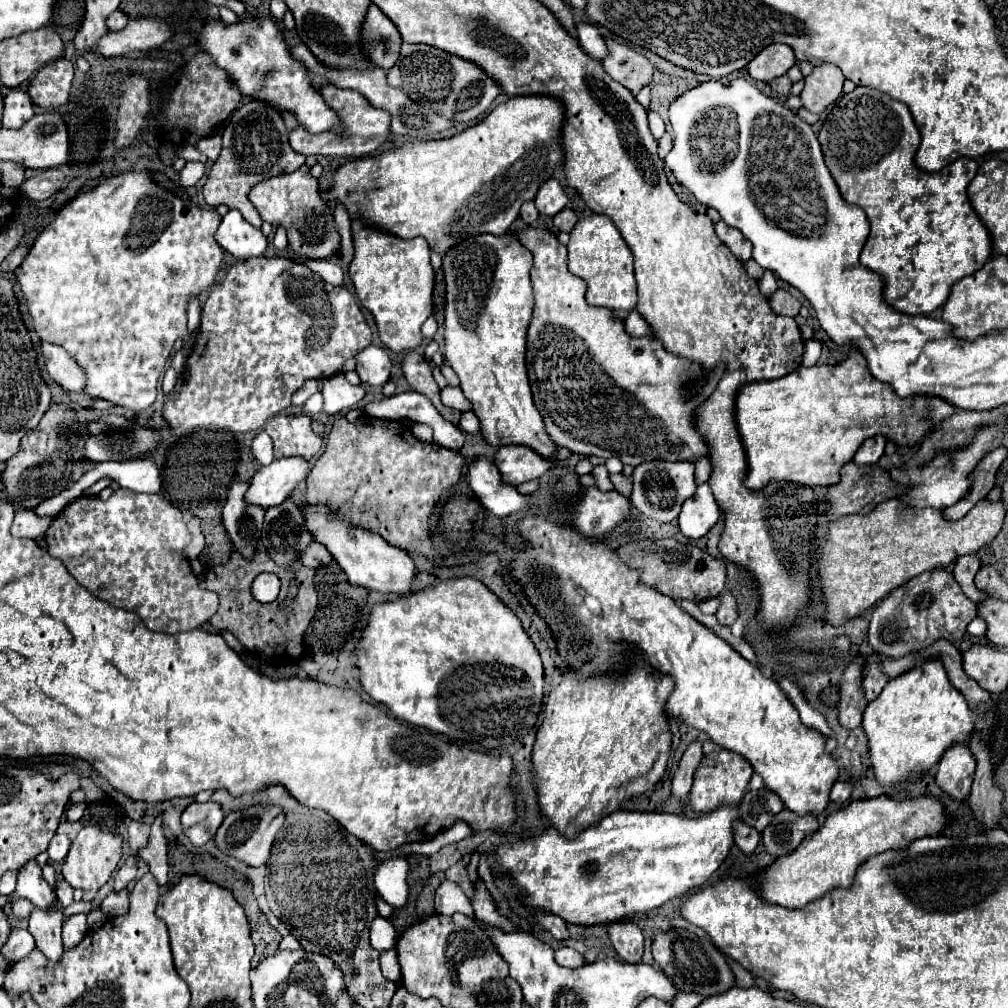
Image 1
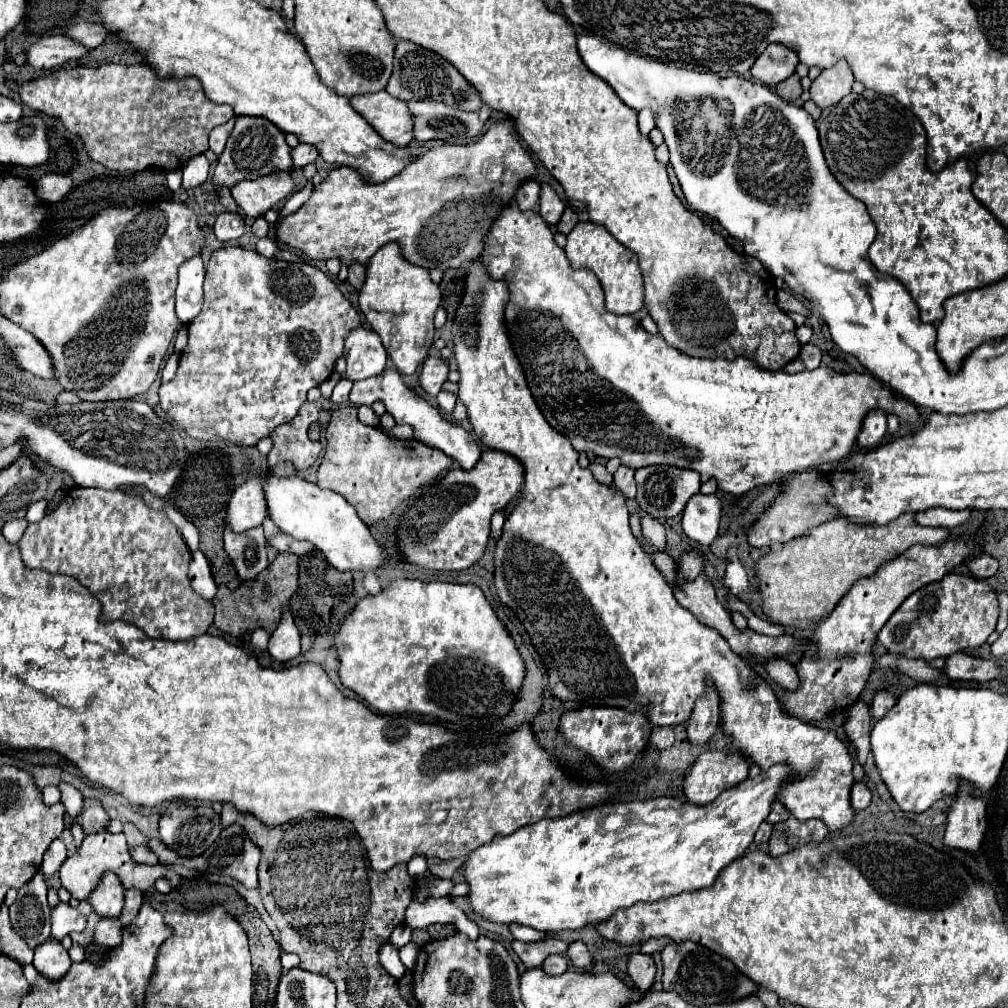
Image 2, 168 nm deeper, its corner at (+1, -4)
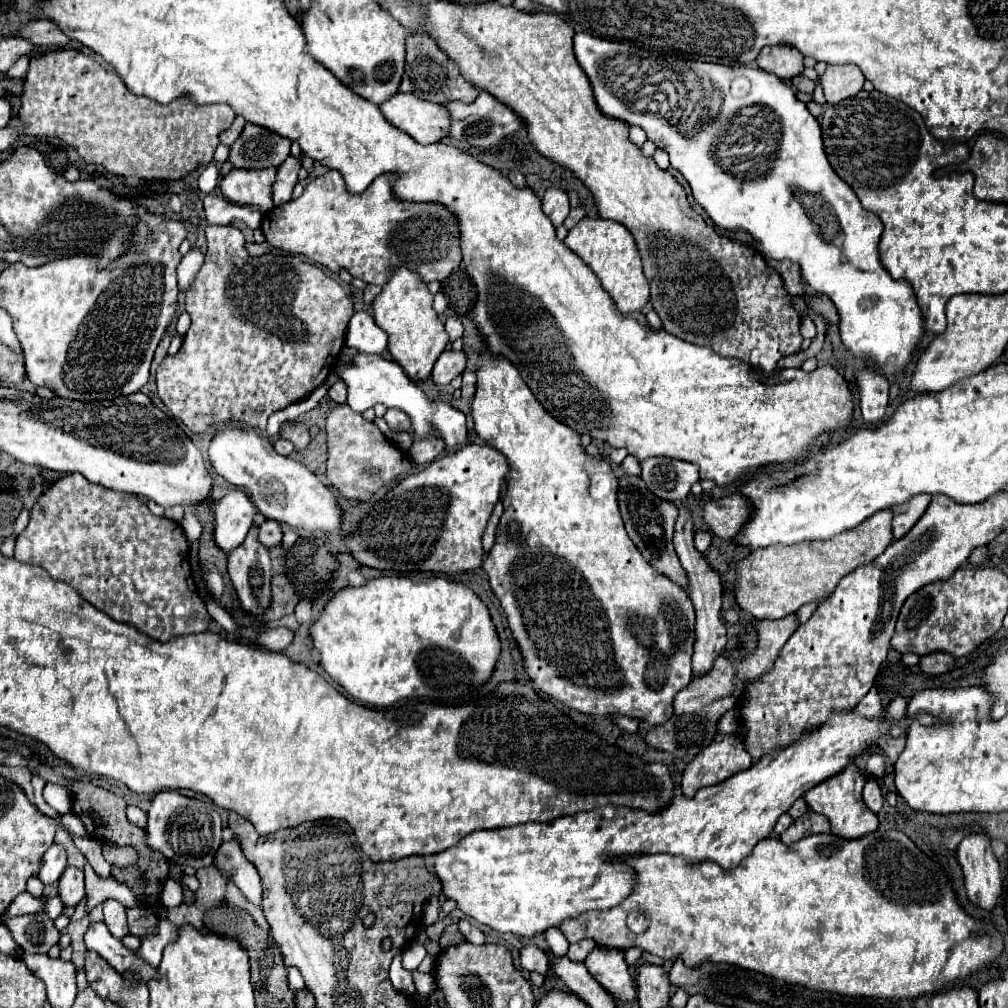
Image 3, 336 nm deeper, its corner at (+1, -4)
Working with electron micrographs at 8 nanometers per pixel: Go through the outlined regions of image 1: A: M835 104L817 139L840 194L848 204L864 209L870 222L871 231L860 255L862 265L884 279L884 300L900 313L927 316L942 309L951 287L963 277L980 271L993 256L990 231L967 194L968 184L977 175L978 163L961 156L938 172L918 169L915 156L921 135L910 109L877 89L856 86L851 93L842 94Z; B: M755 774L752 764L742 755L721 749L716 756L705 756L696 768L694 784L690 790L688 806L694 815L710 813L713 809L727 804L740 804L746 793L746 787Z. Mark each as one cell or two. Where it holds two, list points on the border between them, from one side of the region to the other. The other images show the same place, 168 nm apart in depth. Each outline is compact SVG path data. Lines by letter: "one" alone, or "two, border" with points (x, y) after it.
A: one
B: one

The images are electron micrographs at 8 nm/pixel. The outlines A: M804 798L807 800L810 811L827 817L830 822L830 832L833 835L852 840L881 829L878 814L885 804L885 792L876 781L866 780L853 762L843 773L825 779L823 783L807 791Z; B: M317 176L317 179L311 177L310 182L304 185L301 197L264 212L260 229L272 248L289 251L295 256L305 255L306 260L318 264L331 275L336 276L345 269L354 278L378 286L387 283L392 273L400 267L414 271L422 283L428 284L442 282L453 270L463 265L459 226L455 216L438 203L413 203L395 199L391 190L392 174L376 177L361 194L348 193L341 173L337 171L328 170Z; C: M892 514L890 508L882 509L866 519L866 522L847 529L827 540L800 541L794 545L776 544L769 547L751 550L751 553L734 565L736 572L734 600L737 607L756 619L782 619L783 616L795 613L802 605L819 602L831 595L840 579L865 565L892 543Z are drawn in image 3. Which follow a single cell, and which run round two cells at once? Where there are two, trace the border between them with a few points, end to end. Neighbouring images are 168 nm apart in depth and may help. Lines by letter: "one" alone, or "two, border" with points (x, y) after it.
A: two, border (866, 780), (861, 792), (862, 800), (877, 814)
B: one
C: one

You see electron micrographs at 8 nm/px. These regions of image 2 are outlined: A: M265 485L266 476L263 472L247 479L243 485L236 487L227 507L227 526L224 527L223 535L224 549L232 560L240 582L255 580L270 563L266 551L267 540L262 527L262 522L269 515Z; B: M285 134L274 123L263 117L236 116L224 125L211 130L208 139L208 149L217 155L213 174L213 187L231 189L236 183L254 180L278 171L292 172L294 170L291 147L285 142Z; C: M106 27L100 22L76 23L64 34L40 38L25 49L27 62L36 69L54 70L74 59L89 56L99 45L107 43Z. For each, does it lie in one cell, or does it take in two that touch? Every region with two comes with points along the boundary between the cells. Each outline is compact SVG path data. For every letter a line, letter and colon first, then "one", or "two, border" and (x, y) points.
A: two, border (227, 525), (235, 532), (242, 532), (258, 525), (261, 526)
B: two, border (235, 117), (232, 130), (218, 158)
C: two, border (64, 33), (82, 42), (91, 50)

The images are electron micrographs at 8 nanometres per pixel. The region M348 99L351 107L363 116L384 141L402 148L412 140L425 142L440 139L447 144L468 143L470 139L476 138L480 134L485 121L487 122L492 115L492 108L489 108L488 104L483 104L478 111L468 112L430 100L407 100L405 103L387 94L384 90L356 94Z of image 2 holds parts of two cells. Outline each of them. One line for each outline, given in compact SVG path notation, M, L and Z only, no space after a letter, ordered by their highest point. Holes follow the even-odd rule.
M381 90L348 97L351 107L384 141L404 148L413 140L412 118L405 102Z
M407 100L405 106L412 118L413 140L421 142L440 139L447 144L468 143L470 139L476 138L480 134L485 121L487 122L492 115L492 108L489 108L488 104L483 104L481 109L472 112L430 100Z

